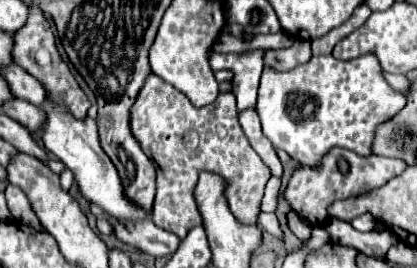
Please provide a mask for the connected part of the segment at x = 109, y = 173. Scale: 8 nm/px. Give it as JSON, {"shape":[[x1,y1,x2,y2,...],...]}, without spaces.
{"shape":[[49,94,45,98,45,102,41,104,41,108,45,110,45,128,41,128,43,146,49,152,53,152,75,174,75,180,79,184,81,194,87,200,99,204,109,216,125,218,125,220,143,220,143,218,147,218,147,214,139,206,135,206,133,202,129,202,125,198,121,180,117,176,117,170,115,170,113,162,105,156,103,148,99,146,95,120,91,120,91,118,83,118,83,120,73,118,67,112,67,106,53,102,49,98]]}

